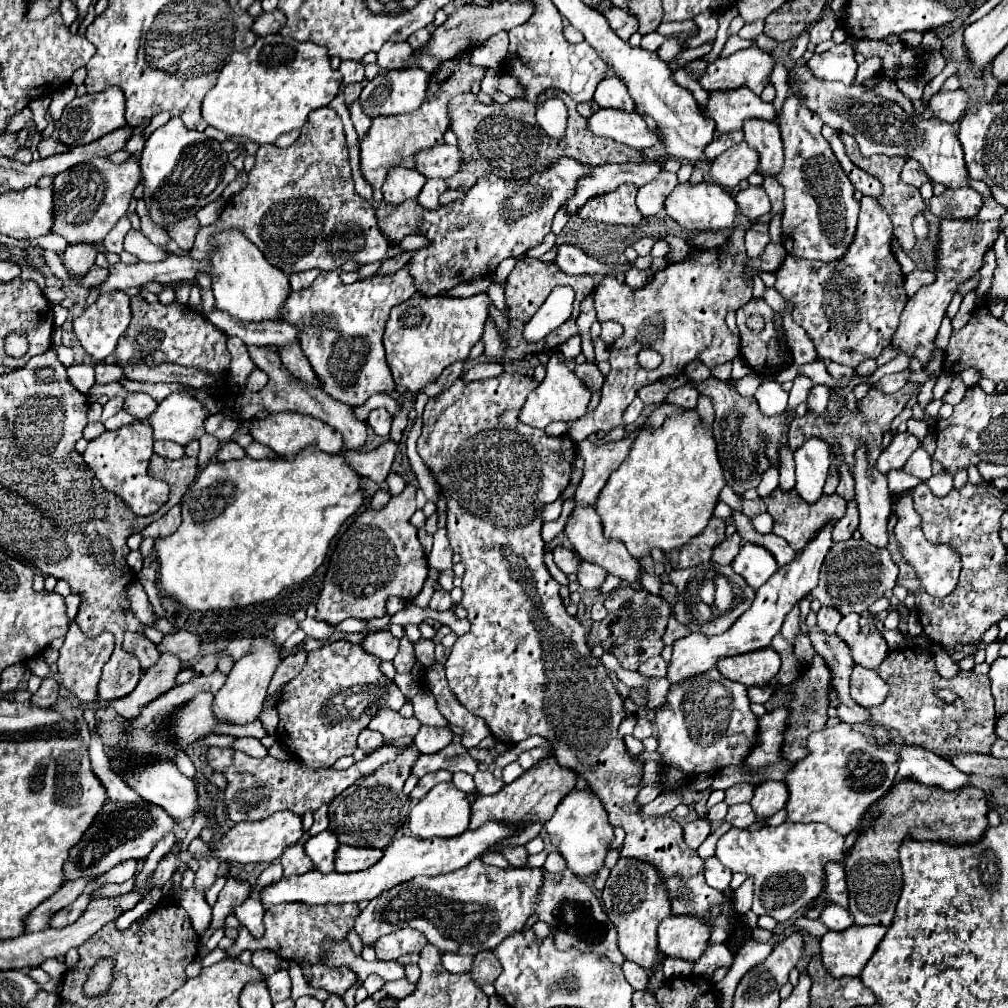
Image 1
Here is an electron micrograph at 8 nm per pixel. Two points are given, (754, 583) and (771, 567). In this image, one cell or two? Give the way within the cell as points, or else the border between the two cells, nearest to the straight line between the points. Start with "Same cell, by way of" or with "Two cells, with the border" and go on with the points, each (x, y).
Same cell, by way of (764, 577)

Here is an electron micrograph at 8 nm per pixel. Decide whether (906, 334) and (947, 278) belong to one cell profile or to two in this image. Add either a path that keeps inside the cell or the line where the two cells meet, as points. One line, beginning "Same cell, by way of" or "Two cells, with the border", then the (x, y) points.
Same cell, by way of (915, 321)

